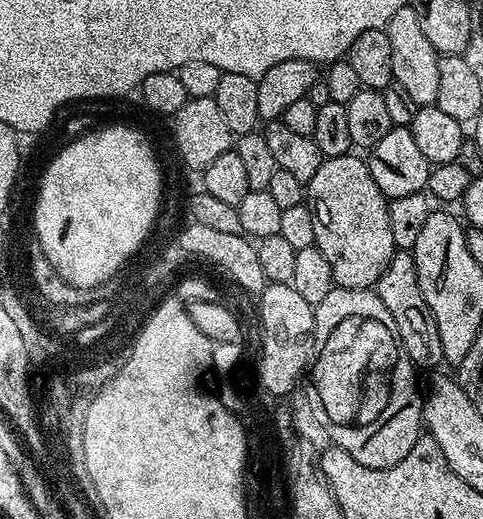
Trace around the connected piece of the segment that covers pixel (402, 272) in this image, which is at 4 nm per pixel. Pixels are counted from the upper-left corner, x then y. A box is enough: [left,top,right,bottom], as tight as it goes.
[375,252,445,370]

